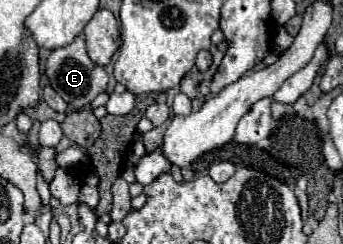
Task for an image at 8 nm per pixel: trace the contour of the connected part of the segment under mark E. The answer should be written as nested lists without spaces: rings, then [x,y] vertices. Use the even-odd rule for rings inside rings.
[[[78,35],[70,45],[54,49],[46,61],[46,75],[50,77],[50,85],[52,89],[70,105],[76,109],[84,109],[86,105],[90,105],[90,101],[106,91],[108,85],[108,73],[104,71],[104,67],[96,65],[90,61],[88,53],[86,53],[86,43],[84,37]]]

